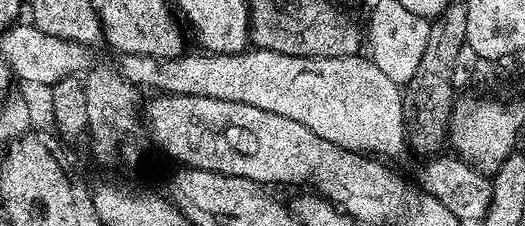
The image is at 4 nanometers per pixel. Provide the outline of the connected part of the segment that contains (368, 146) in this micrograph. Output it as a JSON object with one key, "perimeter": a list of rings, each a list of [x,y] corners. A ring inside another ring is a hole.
{"perimeter":[[[250,48],[241,53],[183,53],[179,57],[158,58],[122,54],[118,60],[118,72],[138,88],[147,87],[162,94],[191,94],[205,98],[227,99],[228,102],[247,103],[286,116],[295,123],[302,123],[315,135],[345,150],[377,157],[399,156],[407,149],[407,107],[402,88],[386,76],[368,56],[303,57],[283,55],[270,49]]]}

